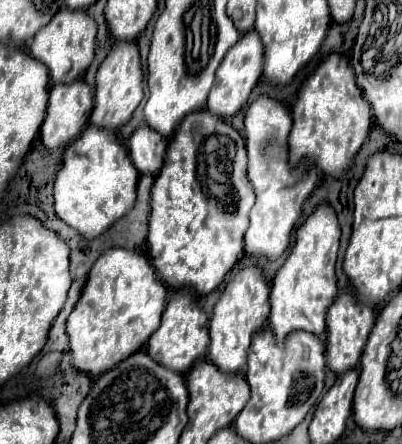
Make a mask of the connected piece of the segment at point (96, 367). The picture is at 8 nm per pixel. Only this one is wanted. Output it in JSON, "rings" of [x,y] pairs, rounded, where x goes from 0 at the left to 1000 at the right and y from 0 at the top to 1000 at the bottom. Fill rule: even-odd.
{"rings":[[[303,556],[264,561],[234,592],[219,637],[204,655],[204,669],[169,714],[174,800],[184,831],[199,840],[224,840],[224,849],[234,849],[244,840],[259,840],[264,831],[279,831],[284,822],[294,822],[294,813],[323,804],[323,795],[358,786],[373,755],[393,741],[408,696],[413,696],[413,646],[393,633],[388,610],[368,592],[368,583]]]}

